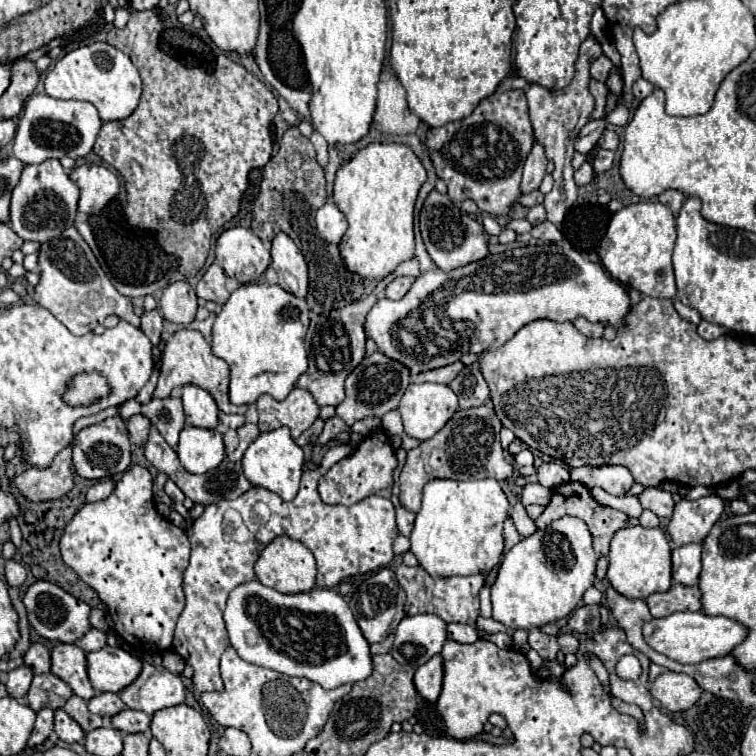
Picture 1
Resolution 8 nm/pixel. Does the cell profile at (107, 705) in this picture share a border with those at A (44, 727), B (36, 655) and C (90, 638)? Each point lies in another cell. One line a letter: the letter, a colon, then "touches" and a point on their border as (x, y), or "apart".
A: apart
B: apart
C: apart

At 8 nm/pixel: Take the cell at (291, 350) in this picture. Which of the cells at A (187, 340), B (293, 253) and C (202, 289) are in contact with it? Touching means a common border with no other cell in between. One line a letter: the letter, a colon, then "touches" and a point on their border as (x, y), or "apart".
A: touches (228, 369)
B: touches (289, 292)
C: touches (226, 300)

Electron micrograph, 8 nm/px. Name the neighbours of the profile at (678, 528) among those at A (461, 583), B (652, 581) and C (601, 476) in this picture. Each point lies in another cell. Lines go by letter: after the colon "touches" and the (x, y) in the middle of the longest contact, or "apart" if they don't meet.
A: apart
B: touches (667, 535)
C: apart

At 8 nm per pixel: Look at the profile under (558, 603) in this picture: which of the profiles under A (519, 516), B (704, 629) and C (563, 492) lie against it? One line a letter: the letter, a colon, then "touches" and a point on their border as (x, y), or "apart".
A: touches (530, 534)
B: apart
C: touches (584, 523)

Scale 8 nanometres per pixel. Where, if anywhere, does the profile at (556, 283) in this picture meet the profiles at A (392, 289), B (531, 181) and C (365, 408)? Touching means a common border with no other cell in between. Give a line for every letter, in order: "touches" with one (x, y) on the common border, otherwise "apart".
A: touches (403, 295)
B: apart
C: touches (397, 360)

